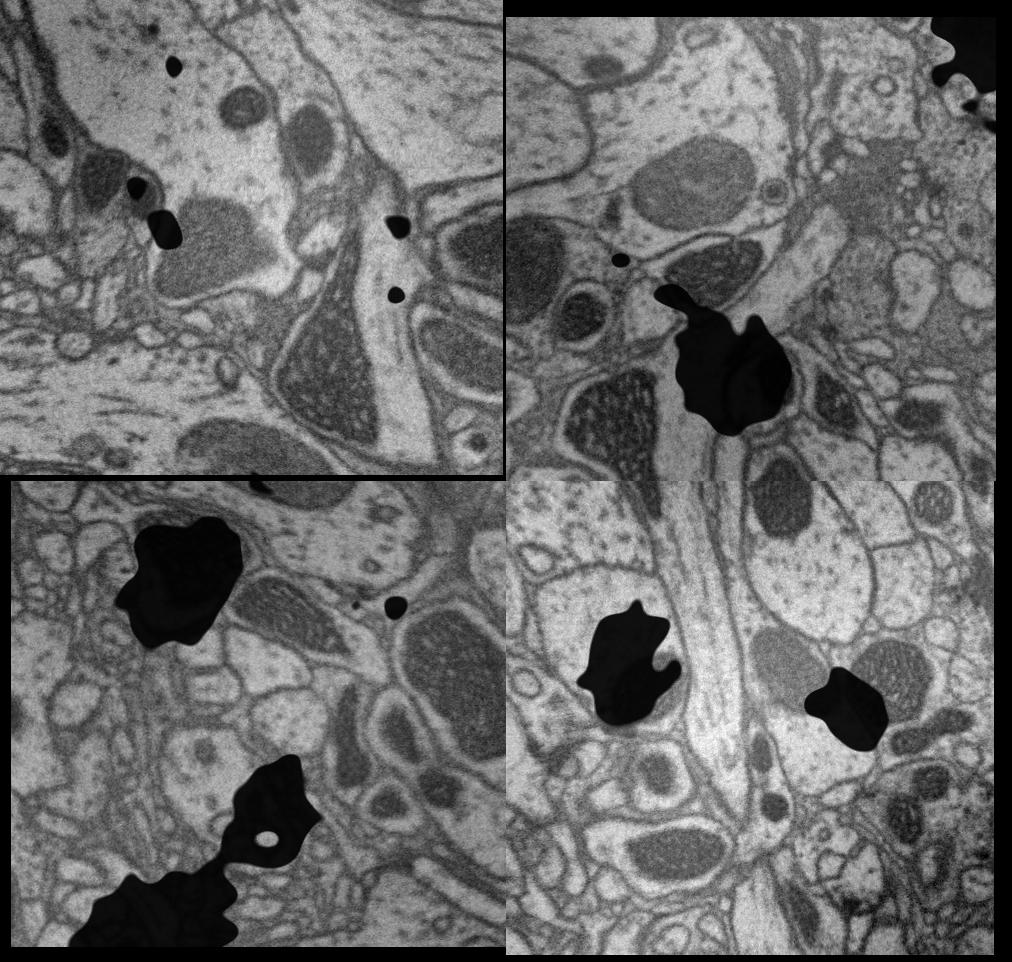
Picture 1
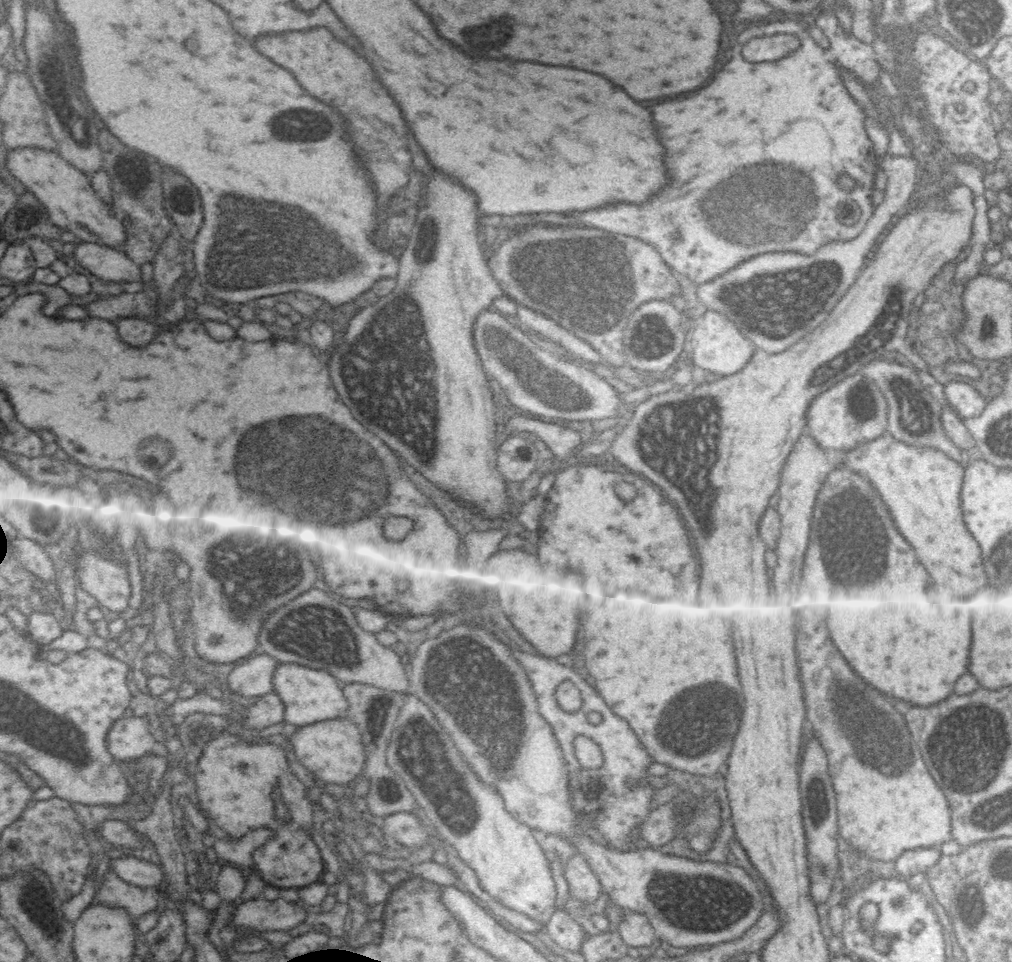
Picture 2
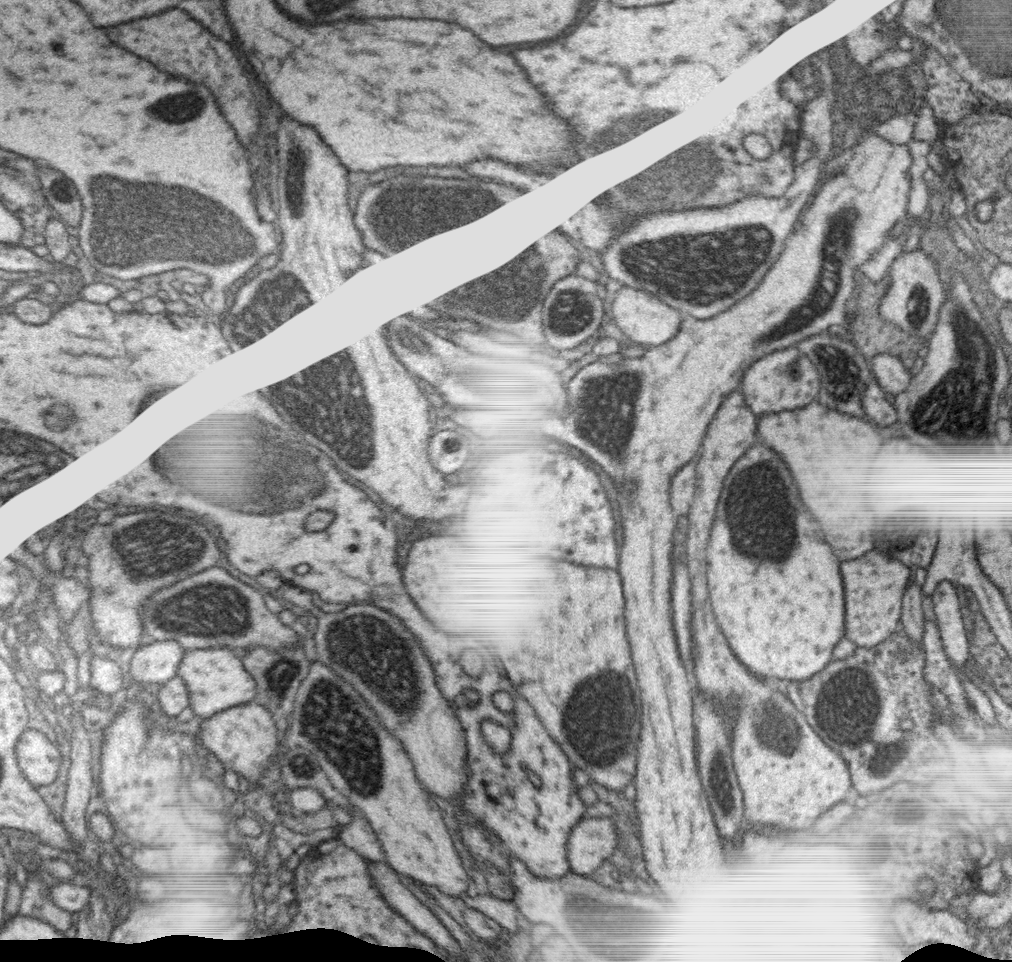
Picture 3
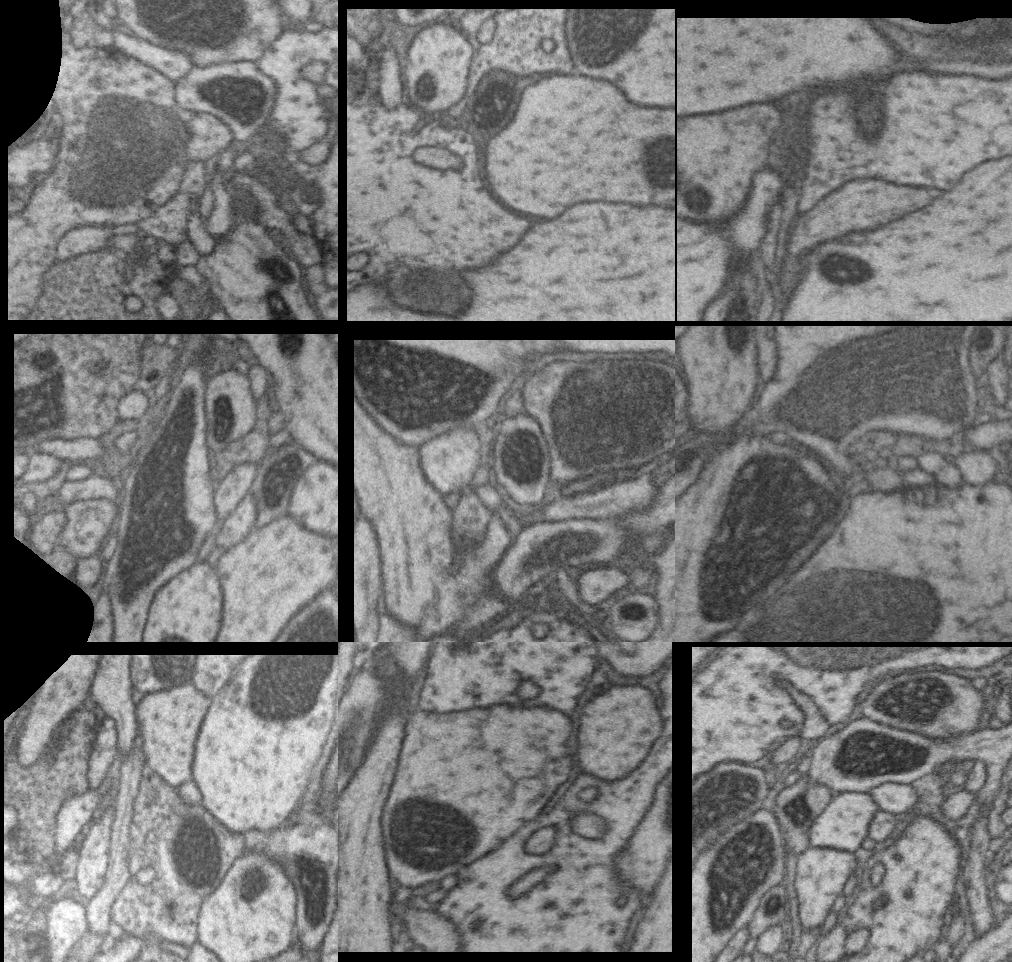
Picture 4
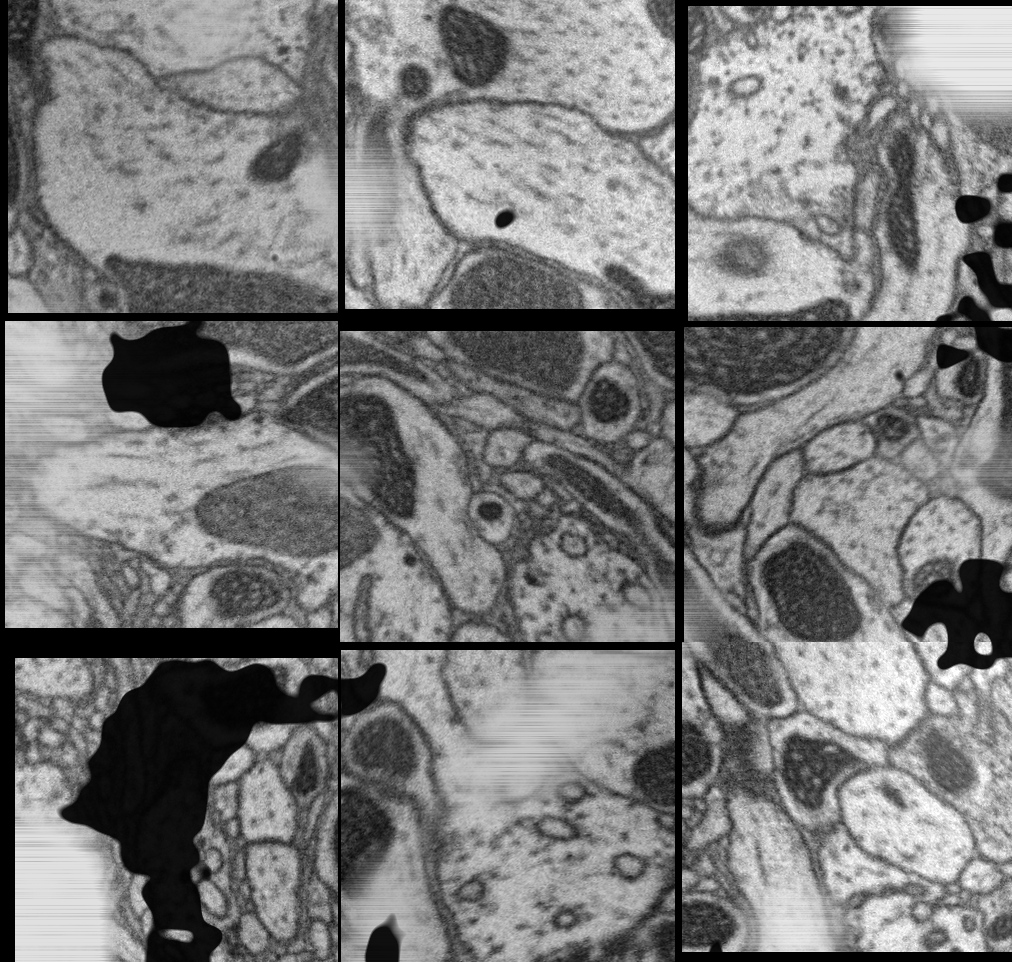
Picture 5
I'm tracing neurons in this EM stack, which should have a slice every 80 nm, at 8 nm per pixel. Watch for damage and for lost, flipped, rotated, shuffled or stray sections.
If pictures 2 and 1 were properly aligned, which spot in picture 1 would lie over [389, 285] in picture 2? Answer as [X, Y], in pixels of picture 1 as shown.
[320, 286]

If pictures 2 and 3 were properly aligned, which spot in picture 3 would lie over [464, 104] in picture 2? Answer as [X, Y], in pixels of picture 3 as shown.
[309, 64]

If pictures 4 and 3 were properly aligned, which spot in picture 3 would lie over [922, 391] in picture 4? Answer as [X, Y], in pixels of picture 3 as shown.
[133, 238]

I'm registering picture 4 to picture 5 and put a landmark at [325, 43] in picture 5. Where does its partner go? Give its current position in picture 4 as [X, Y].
[782, 171]

